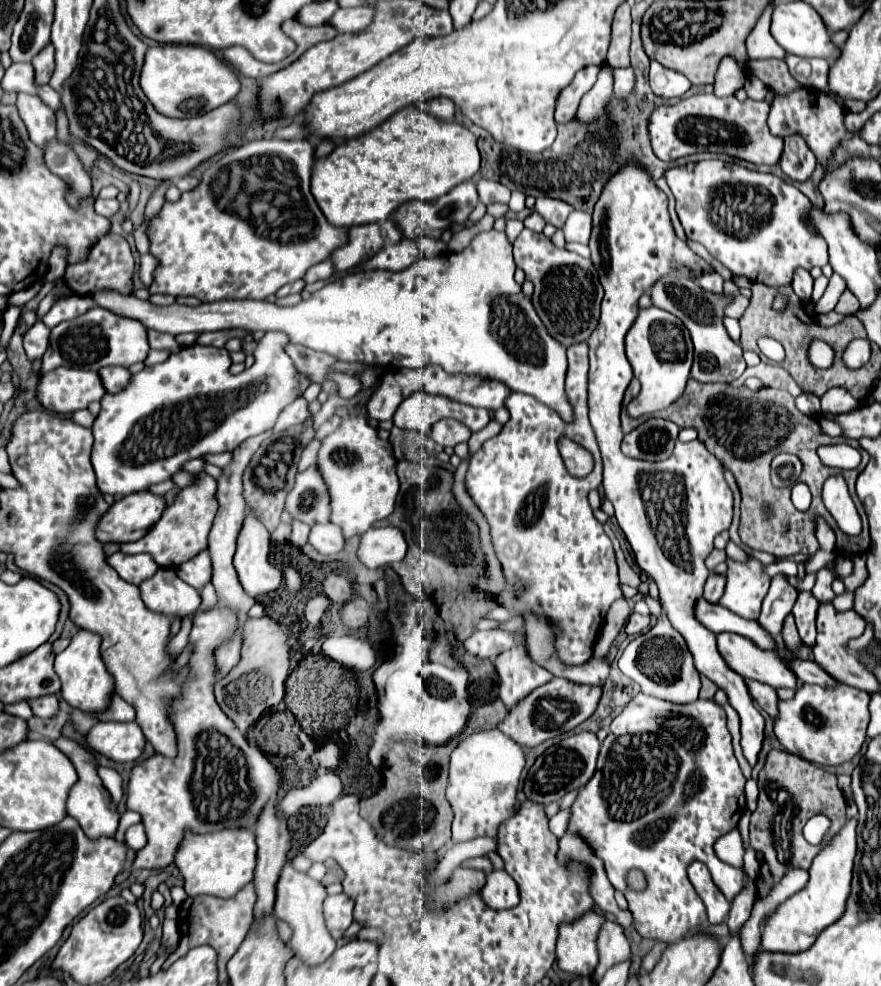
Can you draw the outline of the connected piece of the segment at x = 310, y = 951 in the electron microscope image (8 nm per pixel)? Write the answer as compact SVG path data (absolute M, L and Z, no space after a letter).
M287 862L281 878L277 882L277 902L275 902L275 916L279 916L281 920L285 920L293 934L287 942L287 946L291 948L295 958L301 958L301 962L305 962L307 966L319 966L321 962L325 962L333 952L335 952L335 940L331 938L331 934L325 928L323 922L323 912L321 912L321 904L325 900L325 888L309 878L303 872L297 872L291 868L291 864Z

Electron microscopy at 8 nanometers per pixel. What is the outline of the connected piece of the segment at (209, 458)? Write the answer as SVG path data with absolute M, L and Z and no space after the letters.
M231 453L205 454L205 458L203 458L203 460L205 460L205 462L209 462L209 464L215 464L215 466L223 468L231 462Z

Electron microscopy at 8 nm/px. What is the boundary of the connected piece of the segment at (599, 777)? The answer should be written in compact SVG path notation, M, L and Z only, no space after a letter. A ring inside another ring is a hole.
M637 694L627 706L625 710L611 722L611 732L609 736L605 738L605 742L601 744L601 752L599 752L599 760L597 760L597 770L593 774L593 778L587 782L587 786L579 792L577 800L573 802L571 806L571 820L569 820L569 832L577 832L581 834L591 846L593 850L597 852L599 858L603 858L605 862L605 870L607 870L607 876L609 876L609 882L615 886L615 890L621 890L629 902L629 910L633 914L633 924L635 928L639 930L639 934L643 938L651 938L651 940L661 940L661 942L677 942L681 940L685 934L689 934L691 930L695 930L697 926L705 926L705 906L701 902L701 898L697 896L693 884L689 882L687 878L687 866L693 862L693 860L701 860L709 866L709 872L713 874L713 882L717 884L717 888L725 894L727 900L733 900L733 896L741 890L743 886L743 870L735 868L735 866L729 866L729 864L723 864L717 856L715 856L715 850L713 850L713 844L715 840L729 832L741 818L741 812L745 810L745 776L741 774L741 768L739 768L739 762L733 754L733 746L731 746L731 734L725 726L725 710L721 706L717 706L713 700L697 700L697 702L691 702L691 704L685 704L685 706L679 706L679 704L671 704L671 702L665 702L665 700L657 700L653 696L645 696L645 694ZM631 868L641 868L645 872L645 878L647 878L647 888L641 890L641 892L635 892L635 890L629 890L627 884L625 884L625 874L631 870Z

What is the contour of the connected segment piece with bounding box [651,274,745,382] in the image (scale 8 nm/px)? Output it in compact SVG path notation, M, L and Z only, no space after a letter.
M673 274L661 278L651 288L651 298L657 308L663 308L677 318L681 318L691 332L695 346L695 360L691 368L691 378L697 382L733 382L745 372L745 360L741 346L733 342L723 326L723 308L729 302L725 296L715 296L697 286L695 280L689 280L683 274Z

